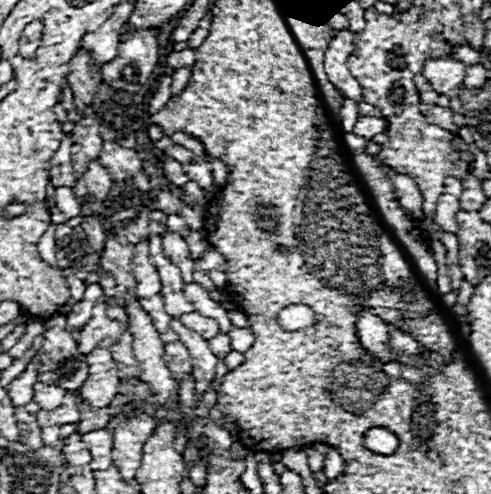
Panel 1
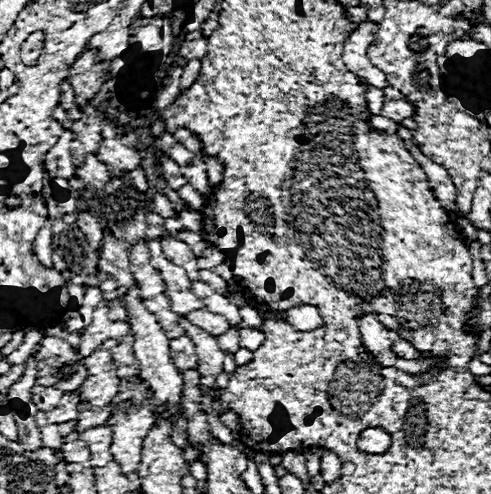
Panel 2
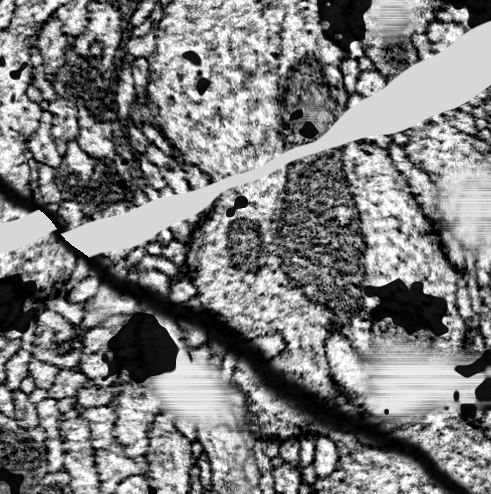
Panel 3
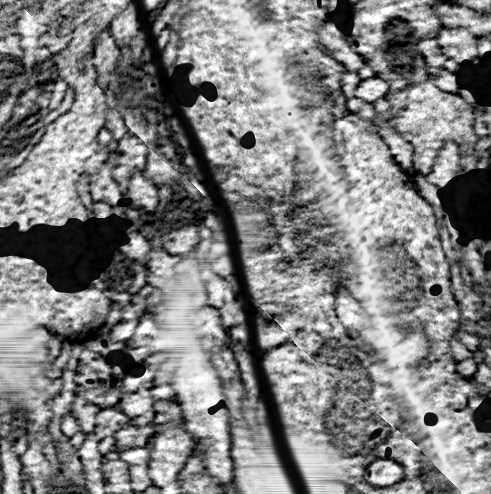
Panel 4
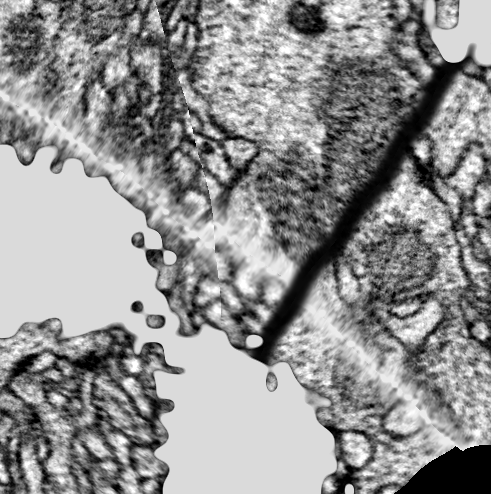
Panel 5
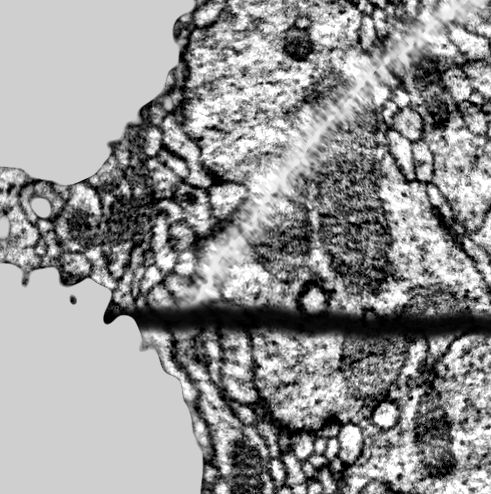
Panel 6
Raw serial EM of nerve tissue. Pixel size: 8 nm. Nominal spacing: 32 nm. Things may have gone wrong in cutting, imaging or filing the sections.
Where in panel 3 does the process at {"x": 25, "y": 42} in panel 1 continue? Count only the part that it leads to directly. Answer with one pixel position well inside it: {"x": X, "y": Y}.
{"x": 5, "y": 10}

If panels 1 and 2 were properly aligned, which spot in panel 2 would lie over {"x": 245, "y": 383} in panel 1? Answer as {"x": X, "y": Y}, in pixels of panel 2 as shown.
{"x": 250, "y": 382}

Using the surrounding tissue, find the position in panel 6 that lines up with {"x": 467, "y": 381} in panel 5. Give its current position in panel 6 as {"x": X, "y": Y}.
{"x": 471, "y": 387}

